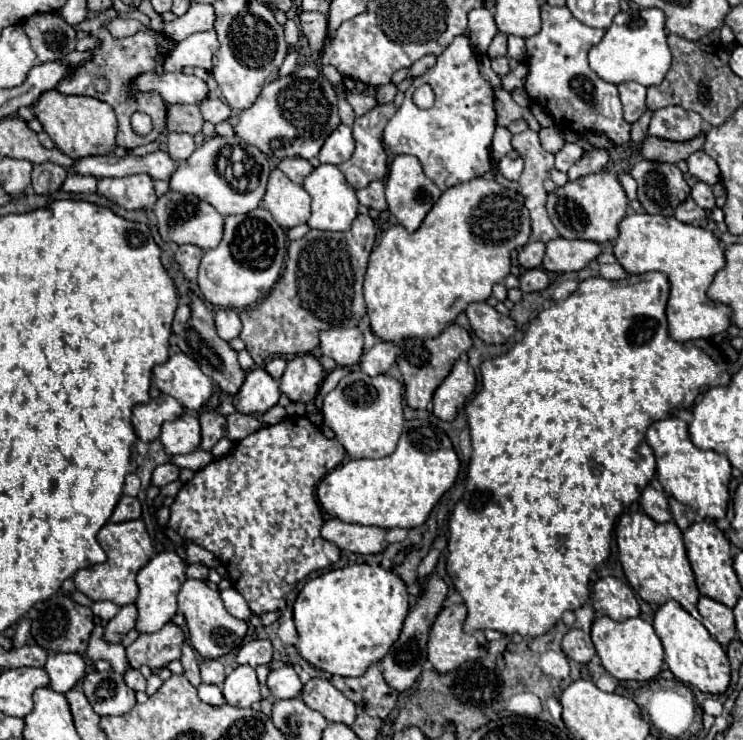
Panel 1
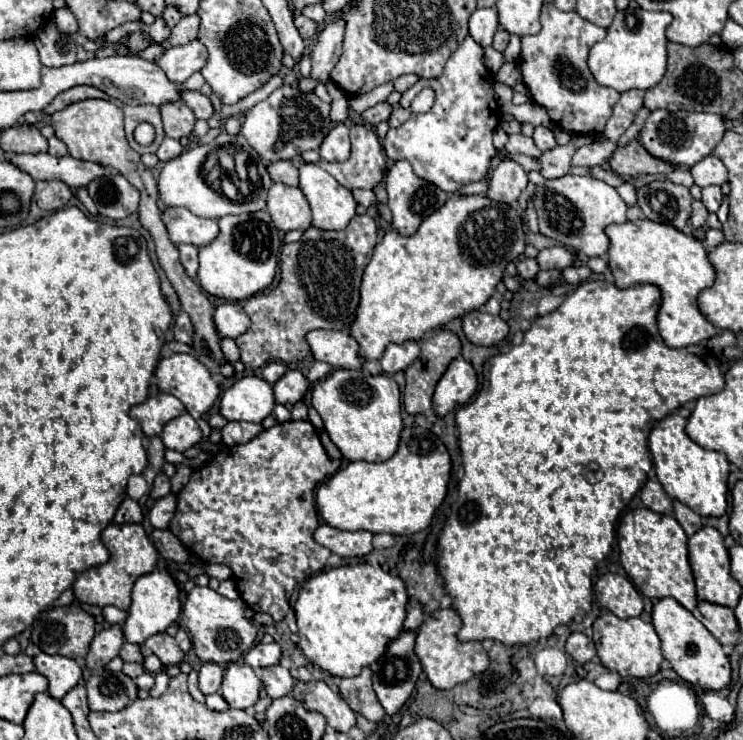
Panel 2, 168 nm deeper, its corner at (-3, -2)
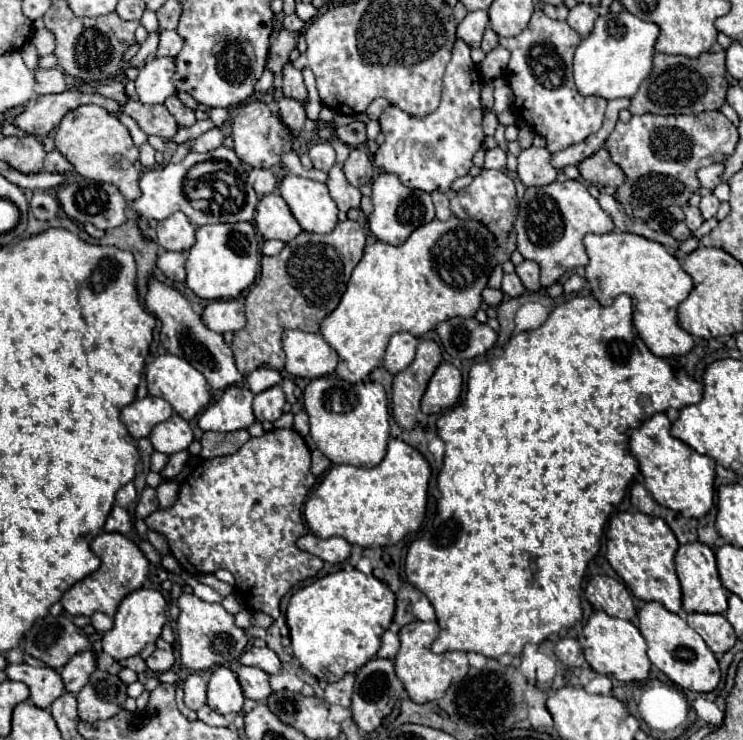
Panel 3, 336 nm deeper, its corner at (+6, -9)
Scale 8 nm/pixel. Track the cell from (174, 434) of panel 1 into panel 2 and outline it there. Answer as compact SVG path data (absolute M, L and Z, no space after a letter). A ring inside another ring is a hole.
M183 412L181 416L177 416L165 424L165 428L161 432L161 440L163 440L165 448L185 452L189 446L199 444L201 430L199 430L199 424L195 422L195 418L189 412Z

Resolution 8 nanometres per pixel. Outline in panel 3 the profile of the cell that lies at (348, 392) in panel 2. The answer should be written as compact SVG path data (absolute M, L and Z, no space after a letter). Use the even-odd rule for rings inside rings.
M338 375L318 377L306 385L302 403L310 417L310 435L316 447L334 465L376 467L384 459L390 437L390 413L388 397L380 383L348 383Z

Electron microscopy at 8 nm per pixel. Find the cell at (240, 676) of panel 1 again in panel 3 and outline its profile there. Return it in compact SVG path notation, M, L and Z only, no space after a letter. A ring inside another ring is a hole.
M216 667L208 683L208 705L220 715L240 713L244 705L244 693L236 673L228 667Z

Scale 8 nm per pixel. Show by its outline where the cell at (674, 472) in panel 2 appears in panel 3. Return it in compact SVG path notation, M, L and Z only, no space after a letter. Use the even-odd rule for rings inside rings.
M664 413L648 417L642 427L630 429L630 453L638 459L640 471L644 475L644 485L652 497L688 519L700 519L714 507L714 477L716 461L706 455L696 453L684 441L670 435L670 419Z

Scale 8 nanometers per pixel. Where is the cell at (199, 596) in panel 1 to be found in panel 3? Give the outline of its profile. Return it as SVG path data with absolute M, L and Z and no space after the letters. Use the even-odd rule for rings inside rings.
M180 595L178 599L180 615L178 615L178 643L180 643L180 657L182 663L192 671L214 669L214 665L224 665L236 661L248 639L242 629L234 625L234 615L228 613L220 603L206 603L196 595Z

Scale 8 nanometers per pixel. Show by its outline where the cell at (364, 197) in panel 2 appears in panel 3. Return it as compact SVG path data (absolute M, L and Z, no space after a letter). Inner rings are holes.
M336 163L330 173L328 173L328 191L332 195L332 199L336 201L338 209L340 211L348 211L352 207L360 207L360 191L352 185L346 183L346 179L340 179L340 173L342 173L342 163Z

